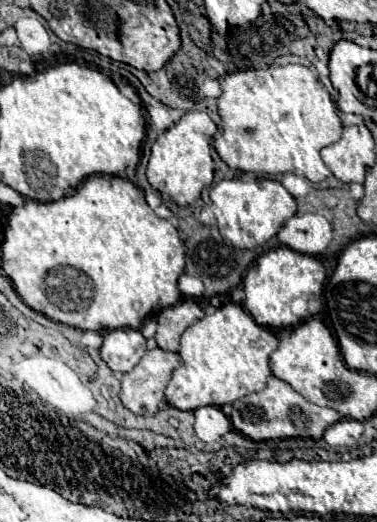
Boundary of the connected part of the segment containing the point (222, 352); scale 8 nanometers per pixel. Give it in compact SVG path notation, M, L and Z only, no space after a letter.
M225 304L211 316L191 324L181 336L181 366L165 388L165 400L177 410L195 410L201 406L223 406L247 394L263 390L269 370L269 354L279 346L277 336L255 324L241 304Z

